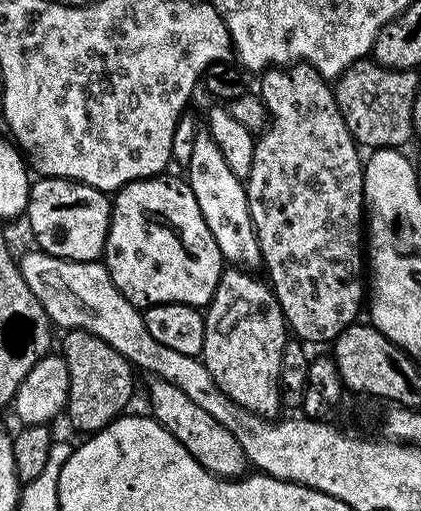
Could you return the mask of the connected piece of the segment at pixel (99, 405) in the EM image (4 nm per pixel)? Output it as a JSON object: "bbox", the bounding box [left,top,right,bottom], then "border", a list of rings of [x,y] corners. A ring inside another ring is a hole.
{"bbox":[60,330,135,432],"border":[[[66,330],[63,335],[60,353],[68,366],[68,400],[64,411],[65,417],[70,417],[71,424],[78,430],[86,430],[85,432],[103,430],[109,422],[113,422],[129,407],[126,405],[134,394],[135,367],[131,366],[127,358],[120,356],[120,352],[112,348],[112,344],[104,344],[104,340],[100,340],[100,336],[92,332]]]}

